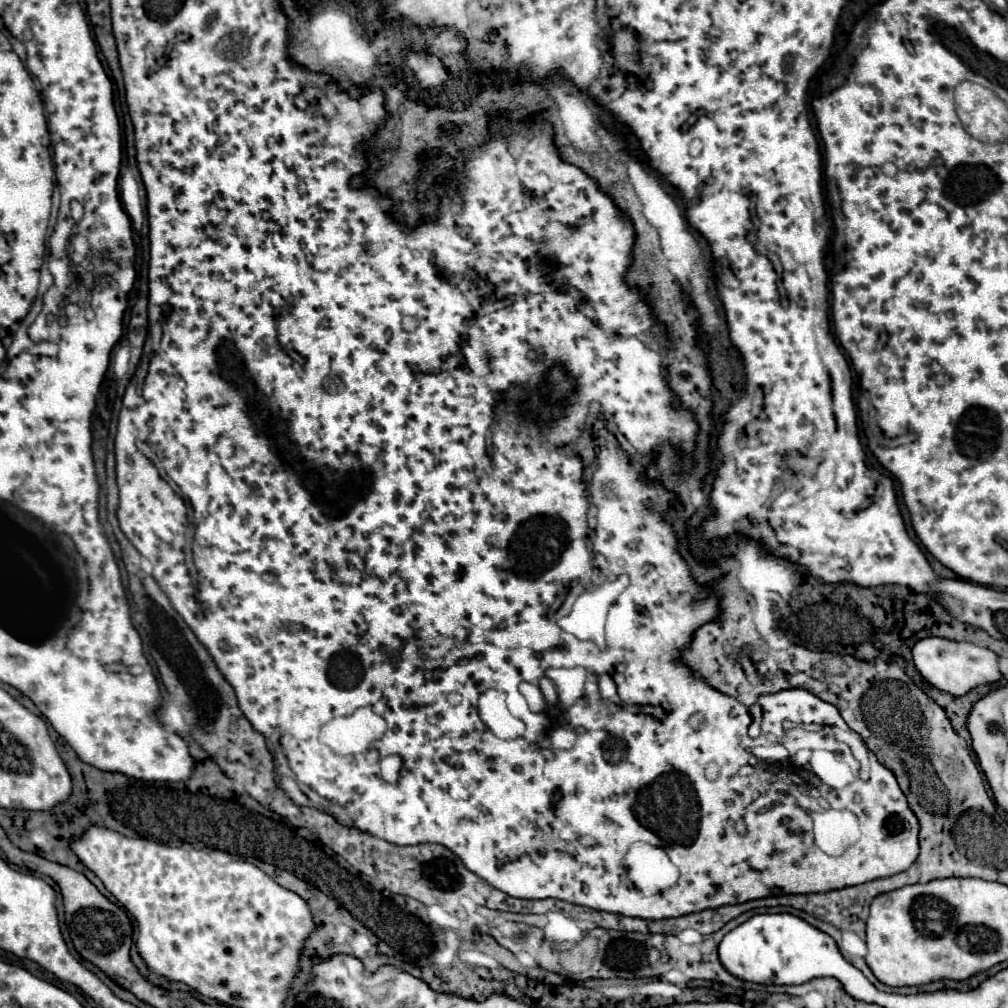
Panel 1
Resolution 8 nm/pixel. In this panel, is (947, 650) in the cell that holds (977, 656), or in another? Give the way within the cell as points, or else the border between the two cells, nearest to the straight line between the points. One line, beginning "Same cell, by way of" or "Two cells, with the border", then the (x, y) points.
Same cell, by way of (963, 649)

